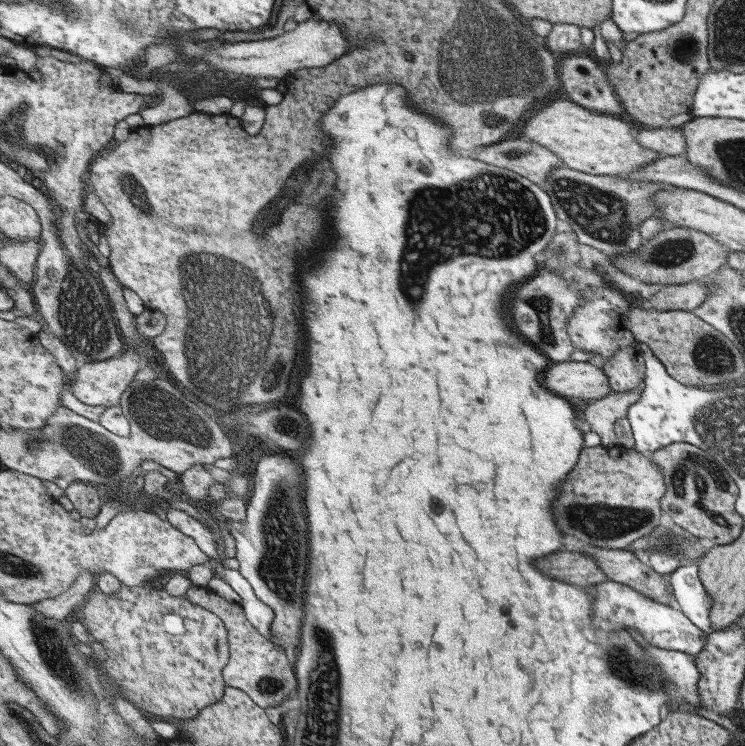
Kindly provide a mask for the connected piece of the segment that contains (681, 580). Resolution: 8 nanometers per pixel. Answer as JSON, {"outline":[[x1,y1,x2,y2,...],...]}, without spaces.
{"outline":[[689,562,681,564,666,577,676,607,708,635,713,632,708,617,711,595,703,588,697,571,697,563]]}

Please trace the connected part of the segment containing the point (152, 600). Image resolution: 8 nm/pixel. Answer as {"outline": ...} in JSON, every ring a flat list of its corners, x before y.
{"outline":[[162,582,137,587,123,585,117,596,104,593,97,586,93,589,88,602,79,608,76,615,87,626,89,634,109,650,103,668,107,668,107,676,114,680,111,684,119,685,119,692,125,700,131,701,151,719,173,716,186,721,194,719,204,708,224,697,224,668,230,662,230,641,222,617,195,603,187,594,169,594,163,589]]}

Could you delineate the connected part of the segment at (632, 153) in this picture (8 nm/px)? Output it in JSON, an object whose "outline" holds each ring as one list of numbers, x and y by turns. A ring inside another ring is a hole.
{"outline":[[557,99,549,104,549,112,539,116,541,120,524,120,522,136,555,152,564,167,585,174,624,176,640,167,654,163,661,156,658,152,643,148,633,134,631,126,611,114,593,114,573,101]]}

